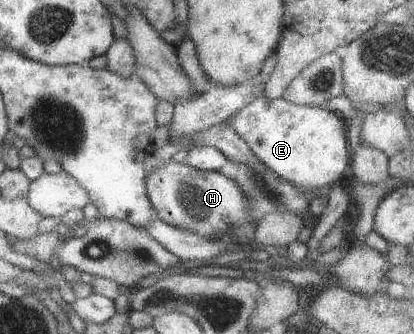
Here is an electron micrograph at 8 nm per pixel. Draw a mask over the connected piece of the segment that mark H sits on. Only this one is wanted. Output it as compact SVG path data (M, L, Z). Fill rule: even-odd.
M171 159L163 166L152 169L143 181L150 207L162 223L205 235L233 227L237 229L235 237L242 245L249 244L253 239L253 221L247 226L247 199L241 189L220 171L194 169Z

